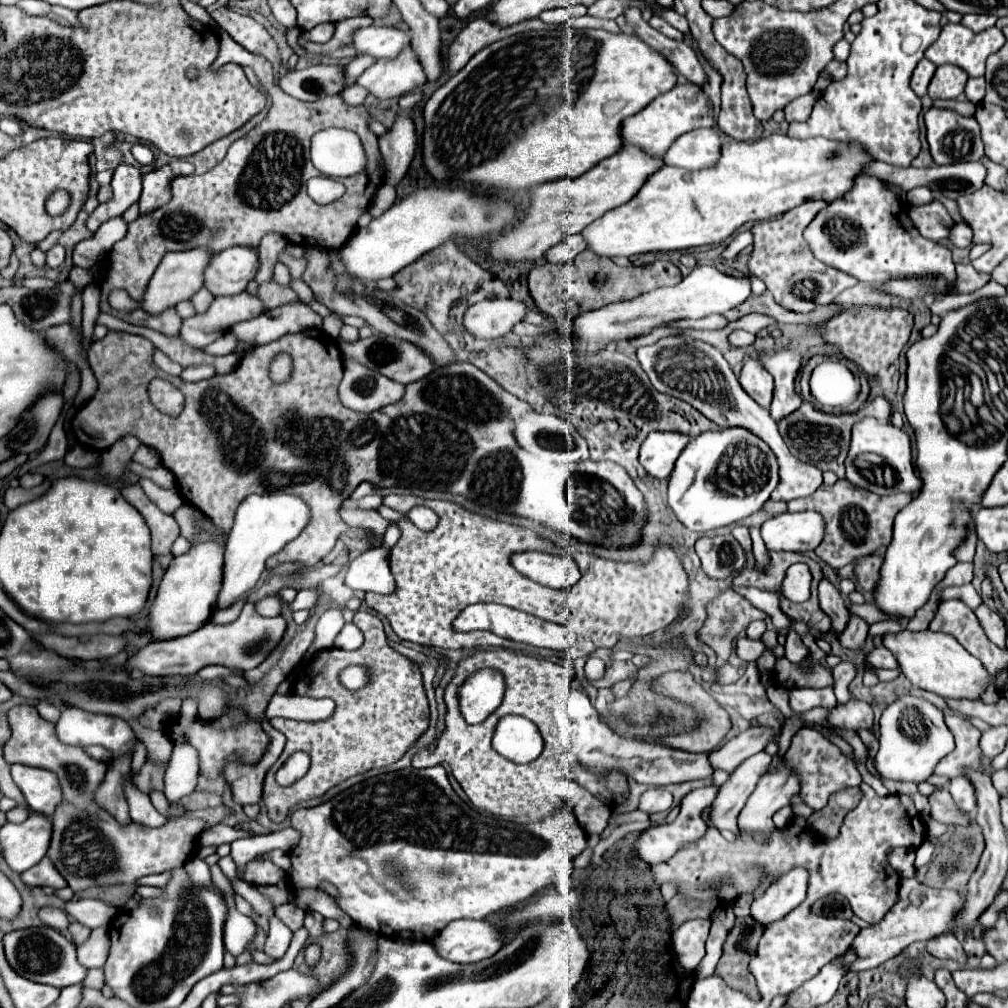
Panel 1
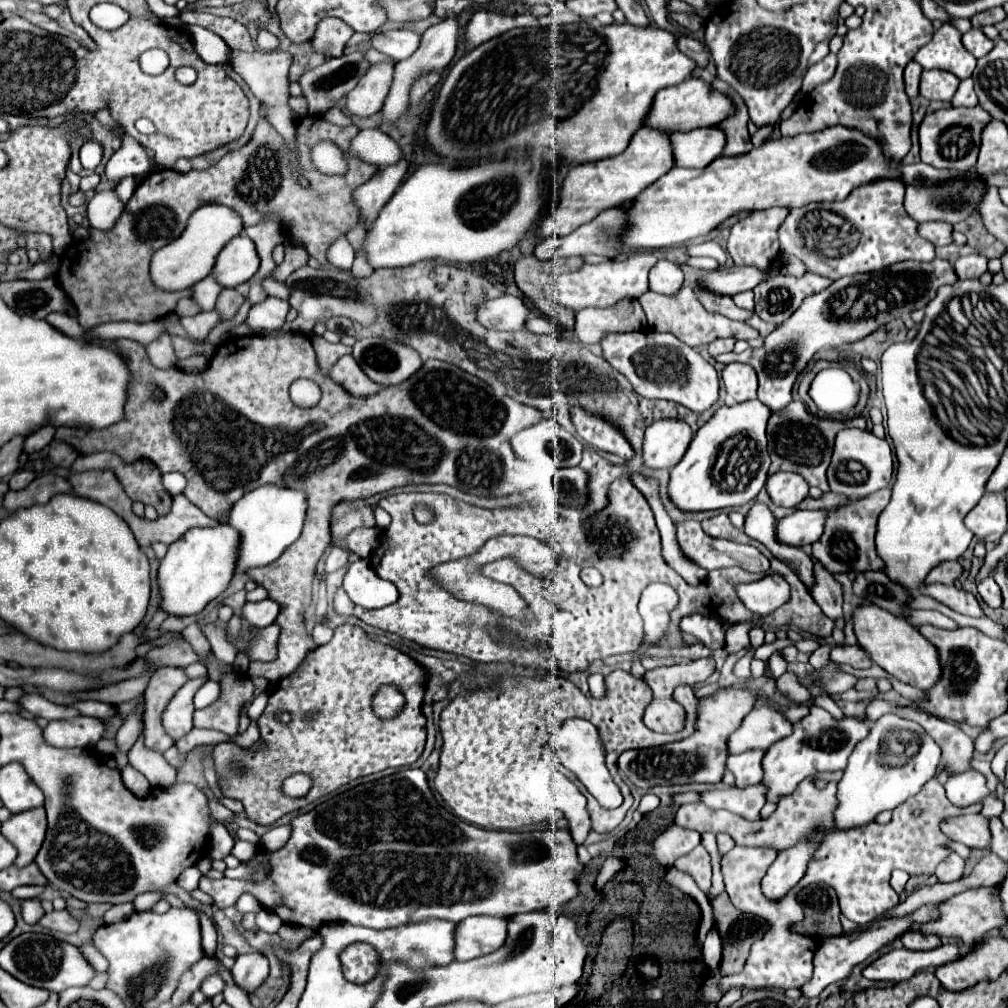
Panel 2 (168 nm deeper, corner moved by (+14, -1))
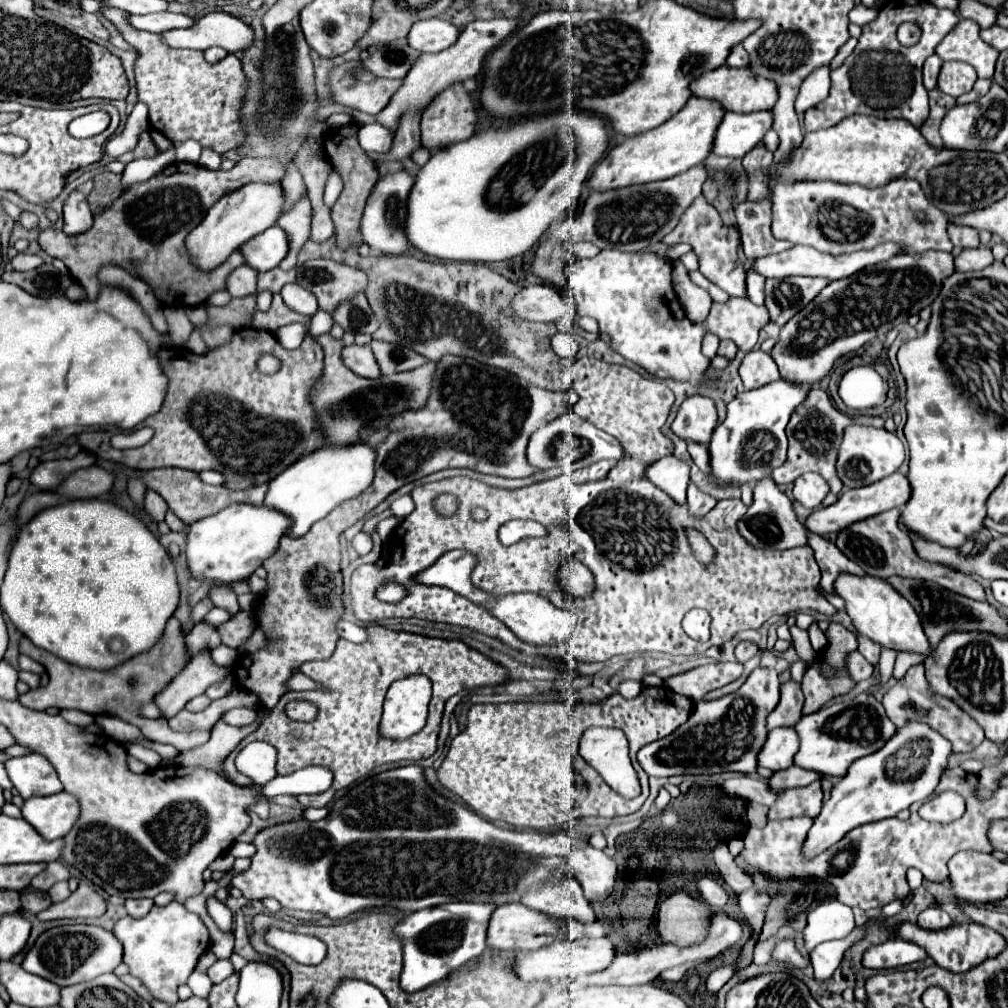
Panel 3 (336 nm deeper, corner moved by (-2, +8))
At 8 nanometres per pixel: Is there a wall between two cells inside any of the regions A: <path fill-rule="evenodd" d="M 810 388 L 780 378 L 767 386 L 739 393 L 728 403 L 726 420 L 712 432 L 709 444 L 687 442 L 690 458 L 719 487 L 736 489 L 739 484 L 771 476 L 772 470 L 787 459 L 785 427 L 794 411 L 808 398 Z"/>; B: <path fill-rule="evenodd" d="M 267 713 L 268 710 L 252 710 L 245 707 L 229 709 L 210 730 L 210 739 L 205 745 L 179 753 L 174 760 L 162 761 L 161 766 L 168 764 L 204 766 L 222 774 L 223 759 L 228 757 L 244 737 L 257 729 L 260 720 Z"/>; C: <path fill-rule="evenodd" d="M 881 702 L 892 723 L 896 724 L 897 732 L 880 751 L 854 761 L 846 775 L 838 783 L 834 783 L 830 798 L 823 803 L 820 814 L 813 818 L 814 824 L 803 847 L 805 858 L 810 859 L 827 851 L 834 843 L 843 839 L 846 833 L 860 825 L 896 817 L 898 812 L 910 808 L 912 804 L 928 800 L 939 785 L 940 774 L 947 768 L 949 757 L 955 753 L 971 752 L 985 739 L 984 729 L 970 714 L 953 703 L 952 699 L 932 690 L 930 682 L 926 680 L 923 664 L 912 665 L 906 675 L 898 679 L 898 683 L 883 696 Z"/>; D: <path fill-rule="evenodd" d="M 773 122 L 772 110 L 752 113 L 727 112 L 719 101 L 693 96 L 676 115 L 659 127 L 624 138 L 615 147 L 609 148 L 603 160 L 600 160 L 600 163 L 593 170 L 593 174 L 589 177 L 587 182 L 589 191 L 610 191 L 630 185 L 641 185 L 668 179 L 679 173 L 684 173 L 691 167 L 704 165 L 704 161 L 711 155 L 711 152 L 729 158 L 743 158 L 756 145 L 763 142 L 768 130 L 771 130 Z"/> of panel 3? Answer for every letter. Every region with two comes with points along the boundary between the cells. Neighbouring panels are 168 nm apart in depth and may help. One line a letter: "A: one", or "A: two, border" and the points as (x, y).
A: two, border (709, 444), (708, 464), (710, 466), (710, 476)
B: two, border (257, 710), (256, 717), (242, 726), (232, 725), (221, 718)
C: two, border (897, 728), (911, 721), (927, 724), (951, 744), (952, 753)
D: two, border (727, 112), (721, 118), (716, 129), (712, 151)

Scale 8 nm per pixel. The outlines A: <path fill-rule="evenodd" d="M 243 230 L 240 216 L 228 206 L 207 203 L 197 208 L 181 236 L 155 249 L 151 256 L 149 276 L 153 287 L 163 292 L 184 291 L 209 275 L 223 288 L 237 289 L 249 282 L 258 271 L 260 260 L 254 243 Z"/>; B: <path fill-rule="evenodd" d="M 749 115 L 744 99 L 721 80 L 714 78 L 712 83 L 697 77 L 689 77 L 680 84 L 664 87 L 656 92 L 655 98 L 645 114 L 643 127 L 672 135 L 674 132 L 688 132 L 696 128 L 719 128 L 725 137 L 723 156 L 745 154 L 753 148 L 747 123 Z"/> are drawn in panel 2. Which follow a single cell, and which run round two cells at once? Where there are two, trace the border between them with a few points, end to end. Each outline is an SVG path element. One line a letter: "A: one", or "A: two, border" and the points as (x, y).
A: two, border (242, 233), (234, 236), (219, 250), (209, 271), (210, 274)
B: two, border (711, 84), (716, 91), (723, 93), (732, 102), (732, 113), (718, 121), (713, 127)

